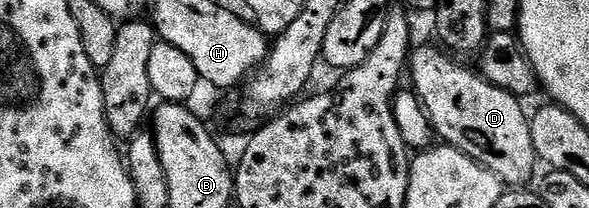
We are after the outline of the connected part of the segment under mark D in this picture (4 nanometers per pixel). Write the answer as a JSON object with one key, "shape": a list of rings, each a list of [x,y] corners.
{"shape":[[[414,47],[407,65],[408,75],[413,75],[412,91],[421,99],[434,133],[440,139],[442,136],[448,147],[458,148],[491,170],[491,174],[500,178],[502,185],[528,185],[525,183],[539,168],[539,161],[535,142],[531,142],[530,117],[527,112],[525,116],[521,109],[522,101],[507,90],[488,84],[484,76],[474,69],[473,73],[461,64],[453,64],[454,57],[449,54],[441,56],[442,49],[437,48]]]}

